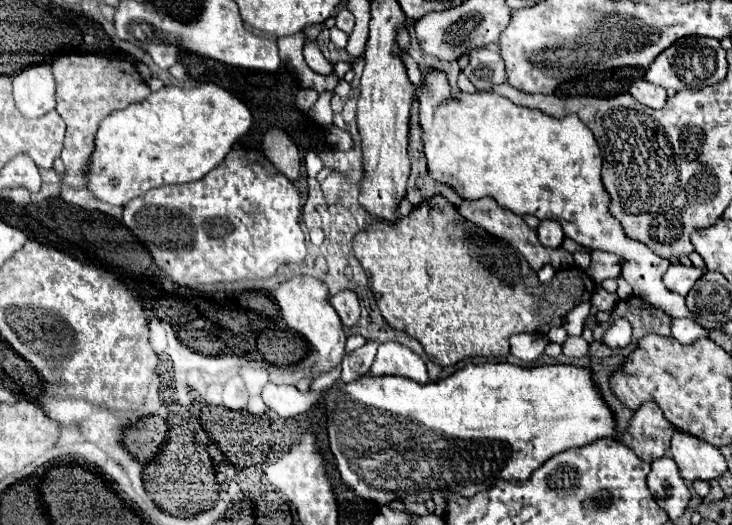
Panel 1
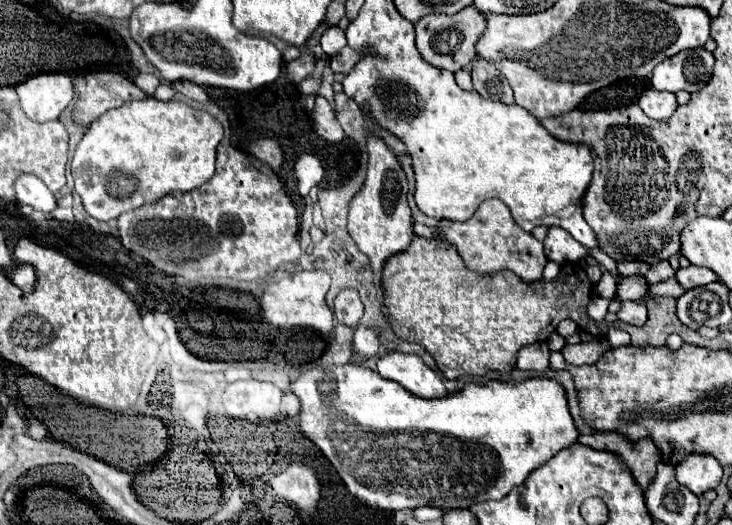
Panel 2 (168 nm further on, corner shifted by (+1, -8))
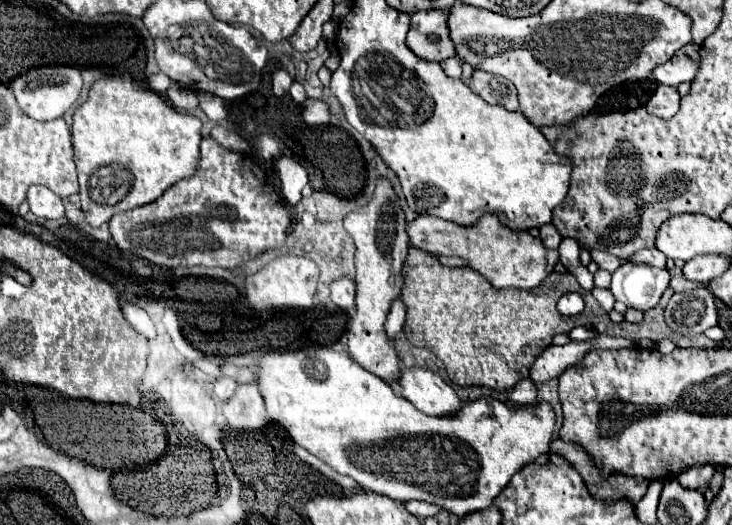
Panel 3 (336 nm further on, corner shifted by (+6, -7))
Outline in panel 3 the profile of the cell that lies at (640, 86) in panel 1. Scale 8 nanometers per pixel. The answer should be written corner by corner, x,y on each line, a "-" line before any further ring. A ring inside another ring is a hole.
660,85
656,89
656,93
650,97
648,105
646,105
648,113
660,117
660,119
670,119
678,113
680,109
680,95
678,95
678,89
676,87
666,87
666,85

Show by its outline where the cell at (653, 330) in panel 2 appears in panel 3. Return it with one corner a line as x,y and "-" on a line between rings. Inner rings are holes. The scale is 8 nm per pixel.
410,247
408,251
408,259
404,263
402,269
404,275
404,287
402,287
402,301
408,307
408,319
404,323
404,333
408,337
408,341
412,345
418,347
426,347
430,349
438,359
444,361
448,377
456,383
456,385
482,385
494,391
506,391
512,389
520,379
528,377
530,367
534,365
534,359
552,345
552,337
558,333
568,333
570,329
578,327
578,325
594,325
600,333
608,333
608,335
616,335
616,337
626,337
632,341
640,341
640,339
652,339
652,341
660,341
660,339
670,339
676,341
682,347
682,337
672,333
666,323
664,323
664,315
662,309
666,307
668,299
672,297
672,289
668,287
660,299
660,303
644,313
644,319
638,325
632,323
620,323
614,325
608,319
608,313
598,311
598,303
592,299
592,295
588,295
588,291
584,291
578,281
574,279
574,275
562,275
562,279
558,281
558,275
552,273
544,279
544,283
540,287
534,287
530,291
524,289
496,289
492,287
478,271
470,269
470,267
444,267
438,263
438,259
426,251
418,251
414,247
-
576,291
582,293
586,299
592,299
590,303
586,303
584,313
576,315
576,317
564,317
558,313
556,303
562,295

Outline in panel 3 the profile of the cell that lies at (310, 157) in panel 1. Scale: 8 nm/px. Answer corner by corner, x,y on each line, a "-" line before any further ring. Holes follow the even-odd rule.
282,155
276,159
276,169
278,177
282,183
282,197
288,205
298,205
300,203
300,191
308,183
308,173
306,169
296,163
294,159

